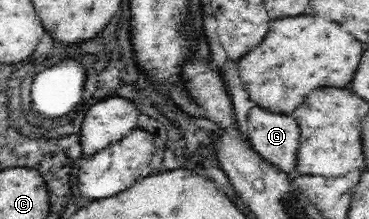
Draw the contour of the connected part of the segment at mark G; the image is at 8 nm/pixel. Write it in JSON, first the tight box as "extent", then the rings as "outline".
{"extent":[247,106,300,172],"outline":[[[254,106],[248,114],[247,136],[250,146],[263,159],[284,172],[294,170],[300,130],[290,114],[272,114]]]}

